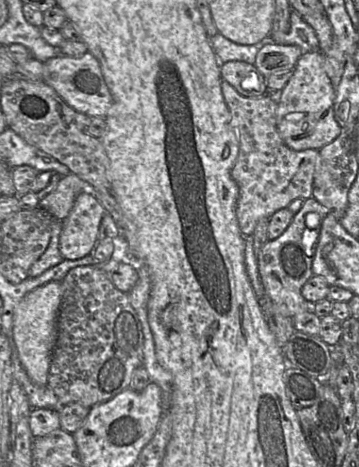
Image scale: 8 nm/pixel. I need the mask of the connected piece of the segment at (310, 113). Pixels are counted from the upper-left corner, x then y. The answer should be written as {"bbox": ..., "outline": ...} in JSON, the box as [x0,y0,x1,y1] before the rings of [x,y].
{"bbox":[276,50,341,151],"outline":[[[312,50],[301,55],[291,79],[280,93],[277,103],[276,124],[282,141],[295,151],[319,150],[335,140],[341,127],[334,117],[335,93],[325,71],[326,58],[320,50]]]}

